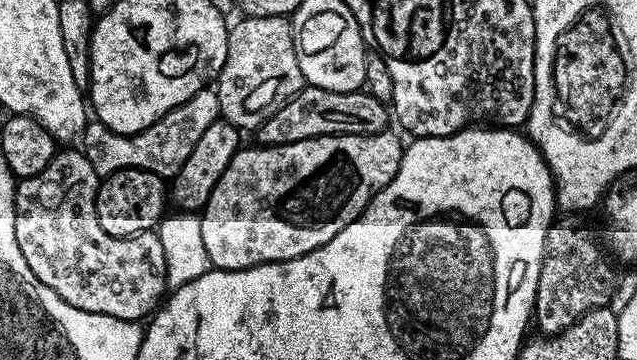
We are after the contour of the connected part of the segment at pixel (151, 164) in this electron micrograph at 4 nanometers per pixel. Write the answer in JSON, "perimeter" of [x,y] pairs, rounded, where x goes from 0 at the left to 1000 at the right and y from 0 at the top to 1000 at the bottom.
{"perimeter":[[[320,247],[214,375],[185,375],[184,367],[173,364],[163,342],[138,339],[127,378],[127,417],[157,492],[204,464],[239,475],[243,486],[273,492],[284,458],[290,458],[290,436],[303,425],[303,403],[309,403],[316,369],[322,369],[322,358],[328,358],[328,347],[334,347],[342,328],[345,317],[341,258],[336,247]]]}

